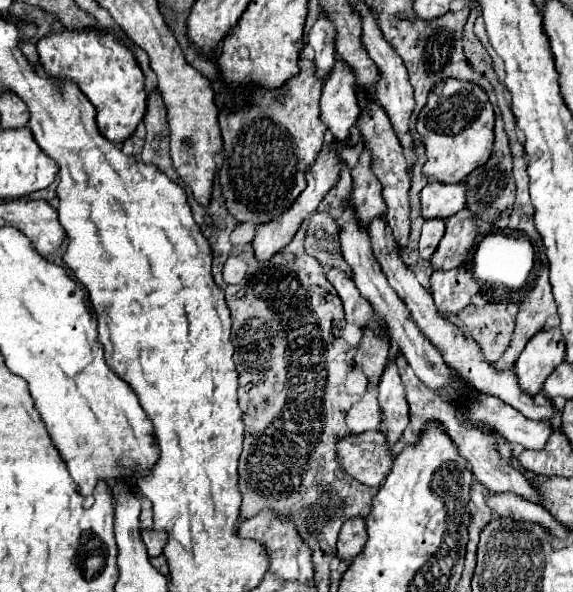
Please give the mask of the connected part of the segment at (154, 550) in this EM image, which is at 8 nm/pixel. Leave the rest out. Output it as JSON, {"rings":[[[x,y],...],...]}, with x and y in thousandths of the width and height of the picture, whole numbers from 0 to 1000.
{"rings":[[[248,895],[248,916],[258,926],[258,939],[279,939],[283,926],[290,919],[290,902],[286,899],[272,899],[272,895]]]}

